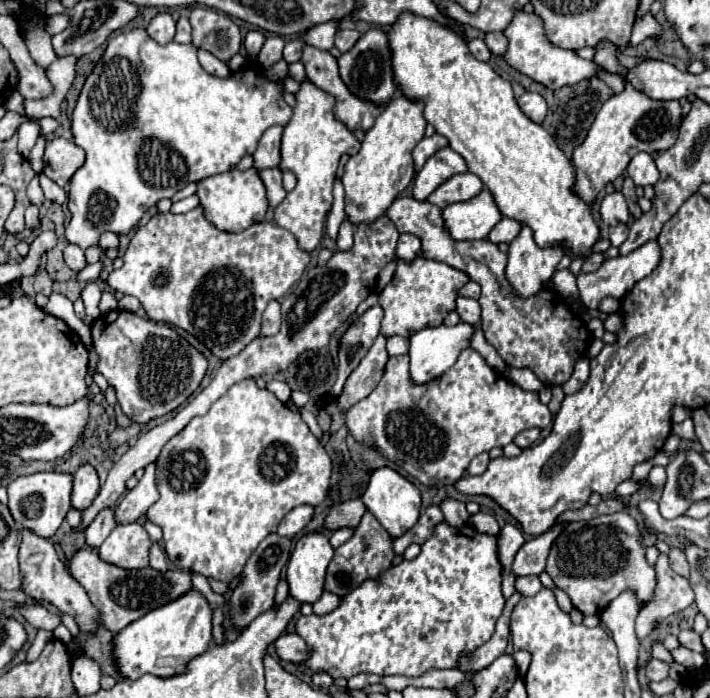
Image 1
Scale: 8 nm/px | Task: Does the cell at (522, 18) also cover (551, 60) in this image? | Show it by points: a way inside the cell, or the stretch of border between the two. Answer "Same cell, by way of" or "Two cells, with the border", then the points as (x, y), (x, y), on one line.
Same cell, by way of (528, 37), (551, 58)

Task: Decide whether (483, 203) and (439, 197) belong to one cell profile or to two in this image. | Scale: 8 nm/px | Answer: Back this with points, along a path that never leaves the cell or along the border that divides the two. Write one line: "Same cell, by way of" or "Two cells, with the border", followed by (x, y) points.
Two cells, with the border (442, 210), (447, 205), (472, 199), (484, 188)

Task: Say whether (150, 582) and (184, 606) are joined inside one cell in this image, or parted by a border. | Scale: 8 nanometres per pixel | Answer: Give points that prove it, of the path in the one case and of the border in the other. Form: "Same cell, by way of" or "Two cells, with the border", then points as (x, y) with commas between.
Two cells, with the border (116, 632), (122, 631), (127, 625), (139, 620), (153, 609), (182, 597), (192, 588)

